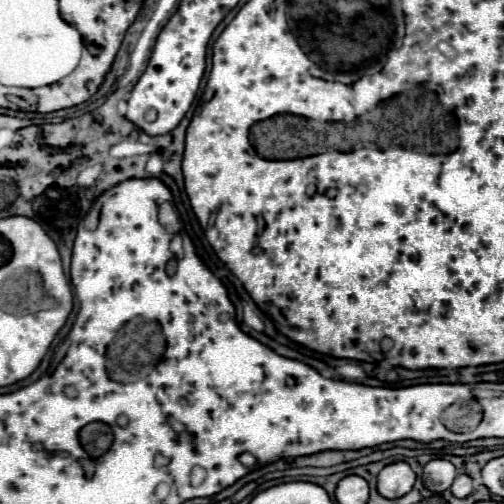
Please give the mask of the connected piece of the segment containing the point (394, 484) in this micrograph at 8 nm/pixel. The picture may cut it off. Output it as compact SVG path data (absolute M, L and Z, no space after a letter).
M393 462L379 472L377 490L385 498L405 496L415 484L415 472L407 462Z

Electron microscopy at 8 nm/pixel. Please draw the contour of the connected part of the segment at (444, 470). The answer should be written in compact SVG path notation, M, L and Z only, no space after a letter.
M435 458L435 460L427 462L427 466L425 466L423 484L431 492L443 492L443 490L447 490L453 484L455 476L457 476L457 470L455 470L455 466L449 460Z

